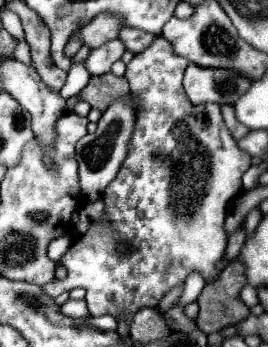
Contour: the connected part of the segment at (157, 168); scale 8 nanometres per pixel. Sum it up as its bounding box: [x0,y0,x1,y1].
[44,36,252,324]

